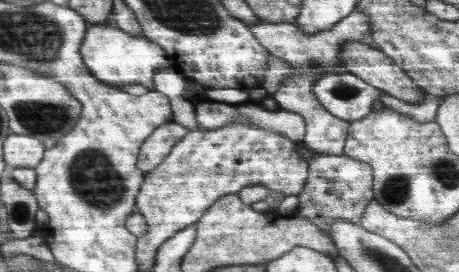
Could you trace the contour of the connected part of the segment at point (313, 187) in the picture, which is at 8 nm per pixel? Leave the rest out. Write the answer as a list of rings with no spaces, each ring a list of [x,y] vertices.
[[[319,153],[307,163],[308,176],[298,195],[297,211],[311,219],[320,230],[330,235],[330,226],[336,218],[360,224],[367,211],[368,202],[374,201],[374,175],[372,169],[359,160],[342,155]]]

